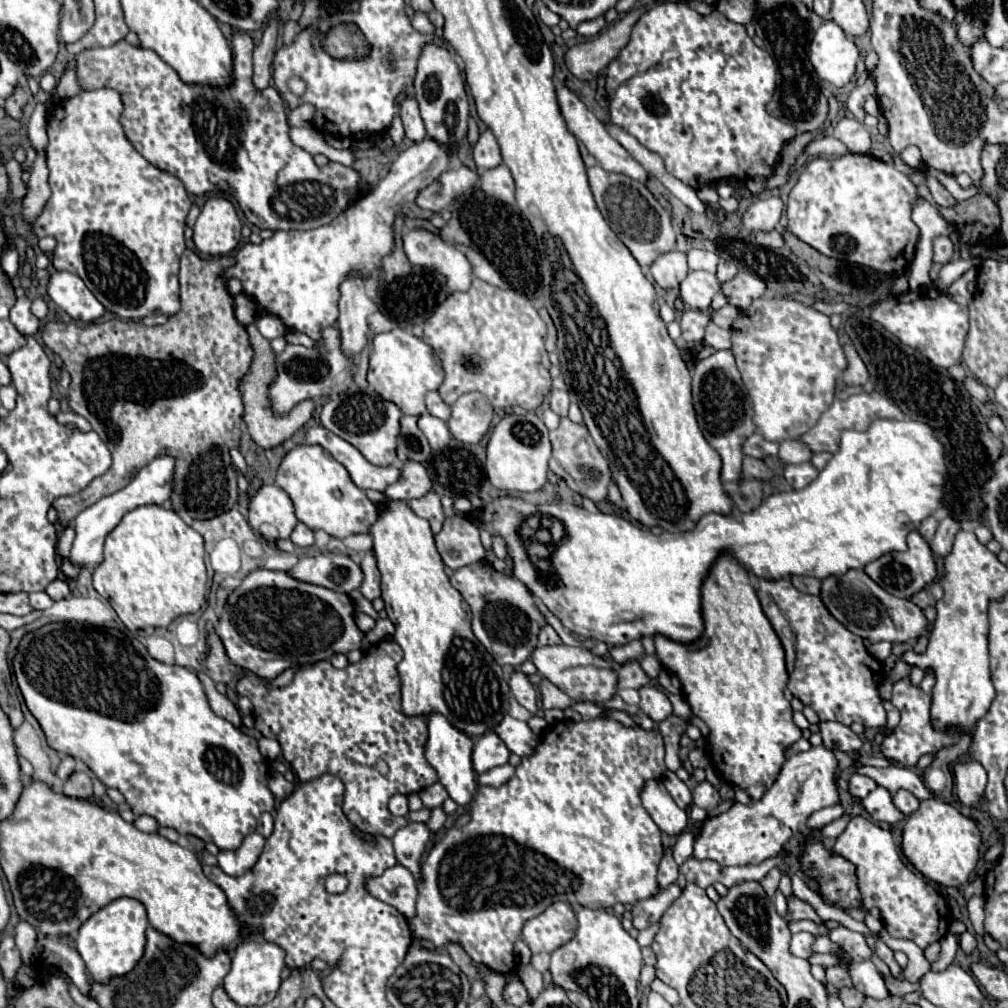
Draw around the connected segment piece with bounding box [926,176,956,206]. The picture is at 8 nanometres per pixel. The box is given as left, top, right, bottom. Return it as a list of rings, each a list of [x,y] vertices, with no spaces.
[[[926,176],[926,184],[928,184],[930,194],[932,194],[932,198],[934,198],[934,202],[936,202],[938,206],[954,206],[954,204],[956,204],[956,200],[950,196],[950,192],[948,192],[936,178]]]

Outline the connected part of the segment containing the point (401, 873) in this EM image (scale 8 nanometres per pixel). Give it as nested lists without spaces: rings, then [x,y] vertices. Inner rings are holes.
[[[402,864],[386,868],[382,876],[368,878],[366,888],[372,896],[394,906],[406,918],[416,916],[416,882],[414,876]]]

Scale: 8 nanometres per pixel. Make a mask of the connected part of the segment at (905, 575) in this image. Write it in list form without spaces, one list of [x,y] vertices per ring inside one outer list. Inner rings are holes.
[[[912,530],[908,534],[908,550],[906,552],[888,552],[882,558],[870,562],[866,566],[866,574],[882,586],[888,594],[898,596],[898,598],[910,598],[918,590],[922,590],[926,584],[932,584],[936,578],[936,560],[934,554],[928,546],[928,542],[920,536],[920,532]]]

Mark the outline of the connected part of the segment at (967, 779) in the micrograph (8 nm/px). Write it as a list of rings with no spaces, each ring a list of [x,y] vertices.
[[[954,764],[956,786],[958,786],[958,800],[964,806],[976,808],[986,790],[986,772],[980,764]]]

